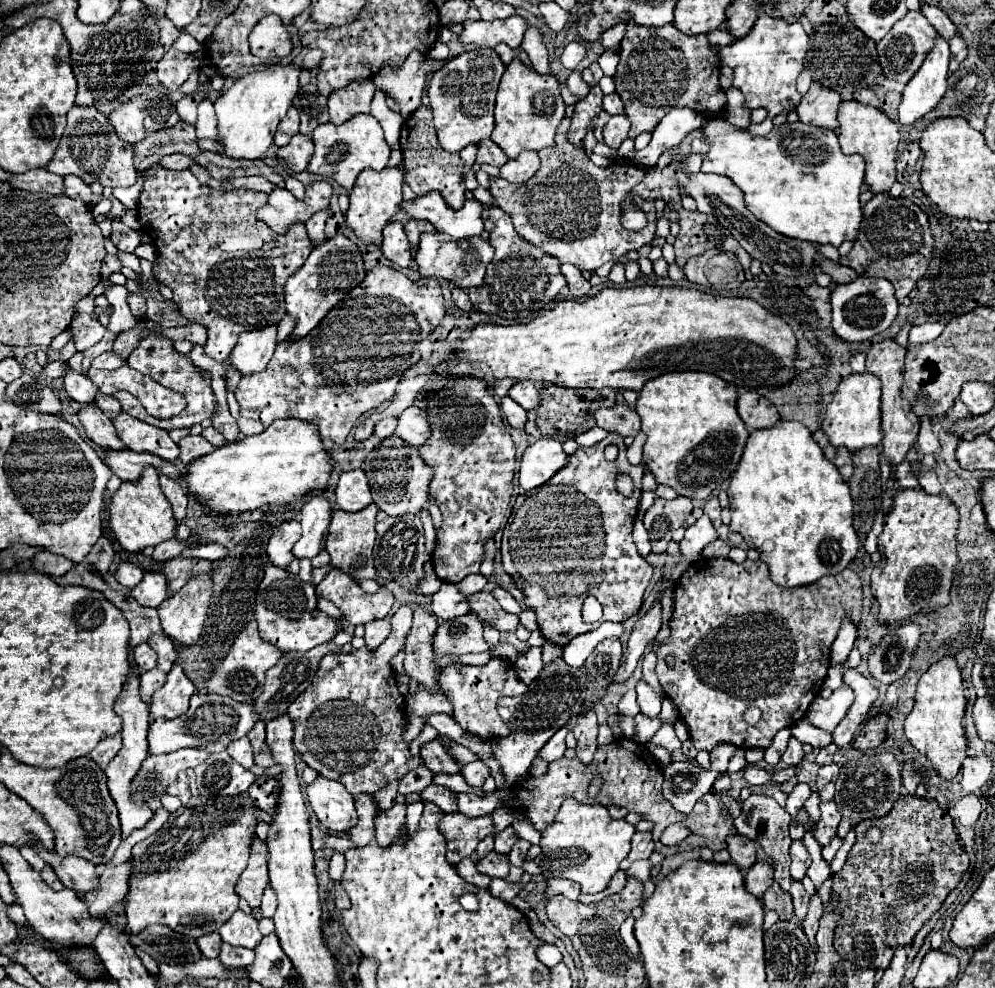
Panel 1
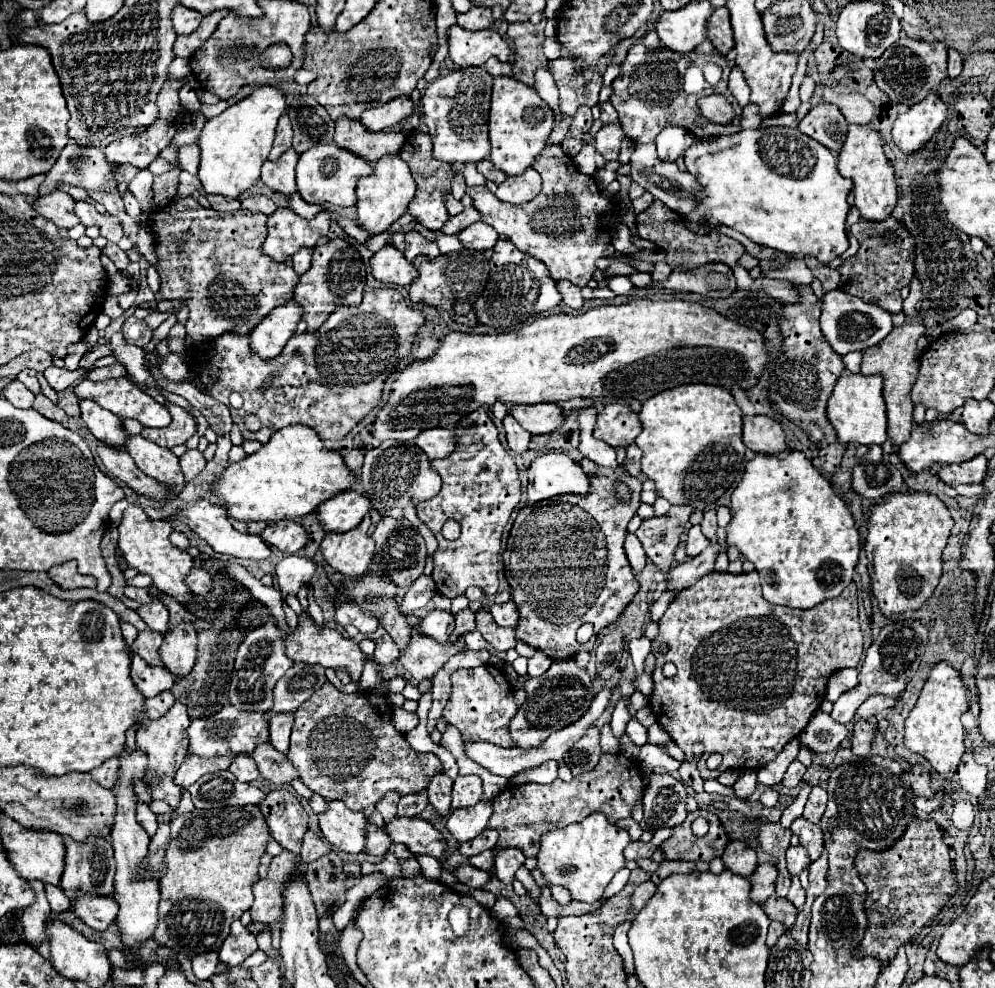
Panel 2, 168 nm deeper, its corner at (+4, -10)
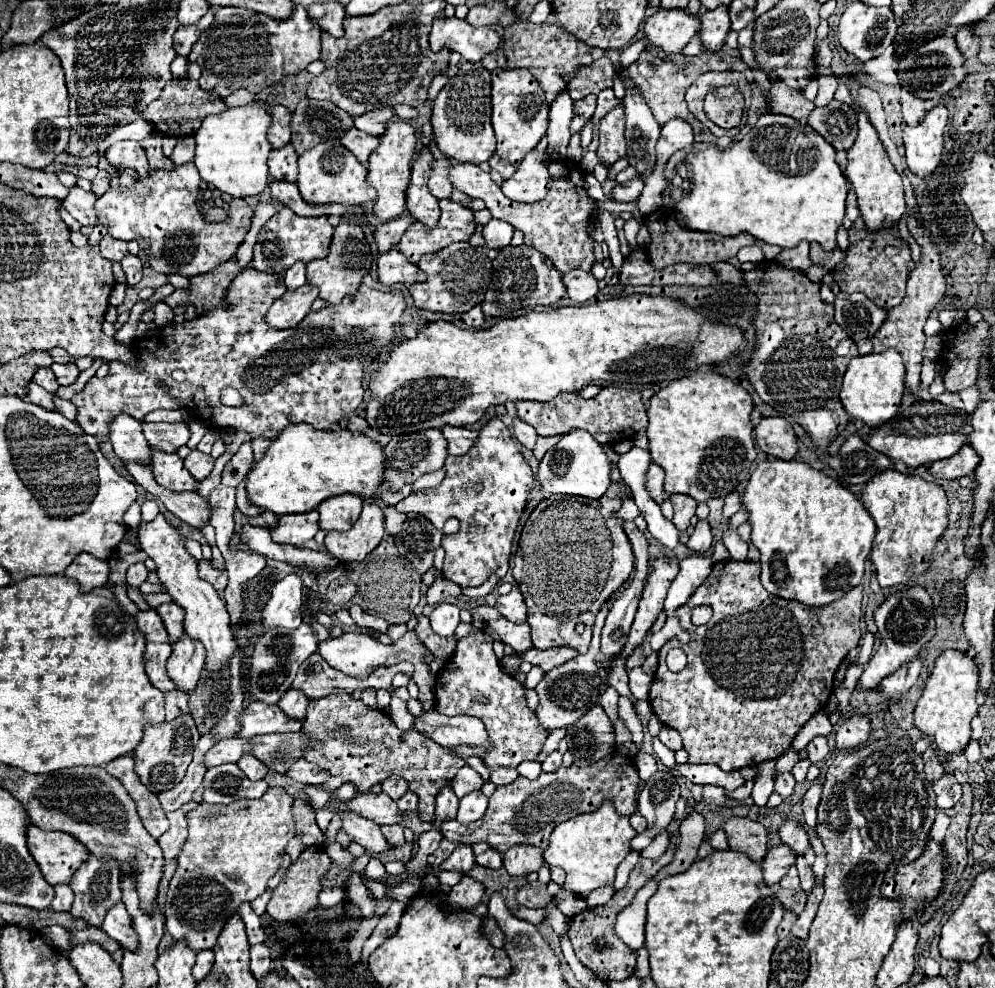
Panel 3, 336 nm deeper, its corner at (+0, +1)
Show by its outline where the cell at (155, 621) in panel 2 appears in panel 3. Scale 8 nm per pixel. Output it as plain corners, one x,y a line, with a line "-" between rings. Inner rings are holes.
175,602
169,604
161,604
157,608
157,612
161,614
165,626
167,626
167,634
169,634
169,642
175,644
181,636
183,636
183,620
185,620
185,610
181,610

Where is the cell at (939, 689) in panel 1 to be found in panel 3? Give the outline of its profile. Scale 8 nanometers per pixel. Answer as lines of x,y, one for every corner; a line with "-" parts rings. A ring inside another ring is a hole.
945,650
925,684
925,690
915,706
915,726
937,742
945,754
961,752
971,740
971,720
977,716
977,666
959,650

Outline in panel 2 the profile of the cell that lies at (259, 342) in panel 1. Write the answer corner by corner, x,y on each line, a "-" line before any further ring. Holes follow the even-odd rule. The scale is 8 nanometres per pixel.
295,301
275,307
269,317
265,317
265,321
261,321
261,325
257,325
257,329
249,333
251,351
263,361
271,361
283,351
285,343
291,339
299,319
301,307

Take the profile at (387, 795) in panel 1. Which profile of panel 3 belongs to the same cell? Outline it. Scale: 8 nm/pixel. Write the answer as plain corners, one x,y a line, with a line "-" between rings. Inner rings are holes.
389,776
389,778
383,782
383,792
389,794
393,800
399,800
399,798
407,792
407,784
403,782
403,778

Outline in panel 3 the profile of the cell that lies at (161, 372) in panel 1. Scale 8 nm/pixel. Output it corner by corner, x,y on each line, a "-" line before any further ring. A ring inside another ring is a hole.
185,422
177,424
143,424
143,434
147,438
147,444
161,452
177,452
183,444
189,440
189,428

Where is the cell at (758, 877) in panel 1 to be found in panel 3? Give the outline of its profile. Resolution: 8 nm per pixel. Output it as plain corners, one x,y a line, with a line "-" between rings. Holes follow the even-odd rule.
785,844
769,848
767,856
763,858
763,876
765,876
765,884
767,886
777,886
779,880
787,874
787,870
795,864
797,854
793,854
793,850

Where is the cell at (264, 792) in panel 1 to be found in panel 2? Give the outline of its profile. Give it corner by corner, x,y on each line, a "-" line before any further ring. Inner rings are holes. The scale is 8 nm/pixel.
271,791
257,805
277,843
291,853
301,851
301,839
307,831
307,813
299,799
289,791

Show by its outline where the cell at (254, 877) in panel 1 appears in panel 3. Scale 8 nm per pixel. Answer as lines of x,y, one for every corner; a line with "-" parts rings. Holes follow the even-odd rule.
317,846
305,848
301,858
295,864
291,864
291,868
289,868
287,876
283,878
283,882
273,890
271,902
267,904
267,914
271,918
275,918
277,922
281,922
281,924
301,920
309,910
313,910
319,904
317,896
323,890
321,878
325,878
329,866
331,866
331,858
327,856
327,852
323,848
319,848
319,854
317,854

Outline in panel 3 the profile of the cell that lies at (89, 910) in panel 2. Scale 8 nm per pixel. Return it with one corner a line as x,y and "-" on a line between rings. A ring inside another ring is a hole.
123,902
113,906
113,910
109,910
103,922
103,932
125,950
137,950
139,946
139,938
133,930
133,920

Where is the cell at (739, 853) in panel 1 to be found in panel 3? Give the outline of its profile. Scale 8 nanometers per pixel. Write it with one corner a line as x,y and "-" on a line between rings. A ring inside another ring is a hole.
733,816
723,824
723,830
727,832
731,850
745,852
753,862
761,862
765,858
769,836
763,824
749,818

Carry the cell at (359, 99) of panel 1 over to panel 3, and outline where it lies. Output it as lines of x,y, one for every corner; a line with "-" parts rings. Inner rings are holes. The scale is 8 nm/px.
353,128
353,130
349,130
349,134
345,134
345,138
343,138
341,142
343,142
343,146
345,146
361,164
367,164
369,154
377,148
379,136
369,136
369,134
359,132
357,128

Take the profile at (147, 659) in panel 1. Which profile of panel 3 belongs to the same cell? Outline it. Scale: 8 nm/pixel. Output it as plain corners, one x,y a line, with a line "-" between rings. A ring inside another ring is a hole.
155,642
147,644
147,654
145,654
147,676
149,676
151,684
155,688
159,688
161,692
169,692
169,690
175,688
173,682
169,682
169,676
167,676
167,670
165,670
165,662
167,662
169,656
171,656
169,644
155,644

